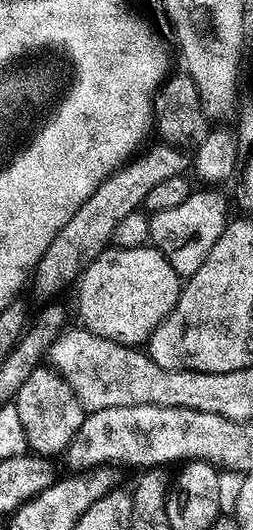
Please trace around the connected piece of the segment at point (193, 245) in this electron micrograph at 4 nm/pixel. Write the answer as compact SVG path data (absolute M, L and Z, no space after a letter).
M204 186L201 192L200 189L193 190L190 198L186 198L186 202L181 202L179 206L174 206L174 210L151 213L151 243L167 258L172 269L182 278L192 276L194 270L198 270L198 266L206 262L206 254L210 254L210 250L230 223L229 197L224 197L212 188L215 187Z

